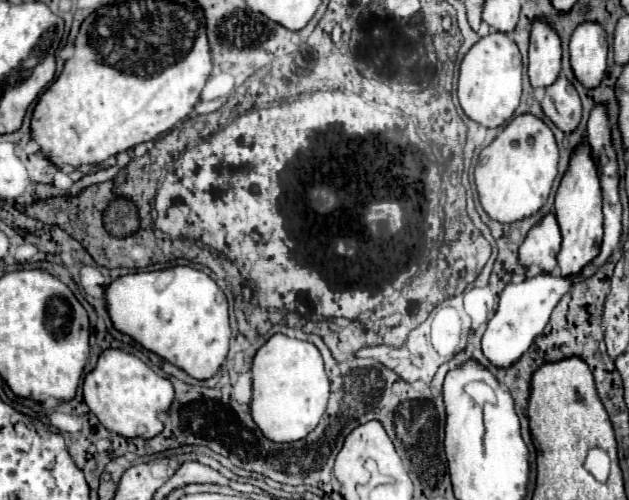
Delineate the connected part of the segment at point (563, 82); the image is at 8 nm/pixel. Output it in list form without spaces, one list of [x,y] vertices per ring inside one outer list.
[[[558,77],[556,83],[546,89],[542,111],[564,133],[572,133],[580,125],[582,119],[580,97],[566,77]]]

